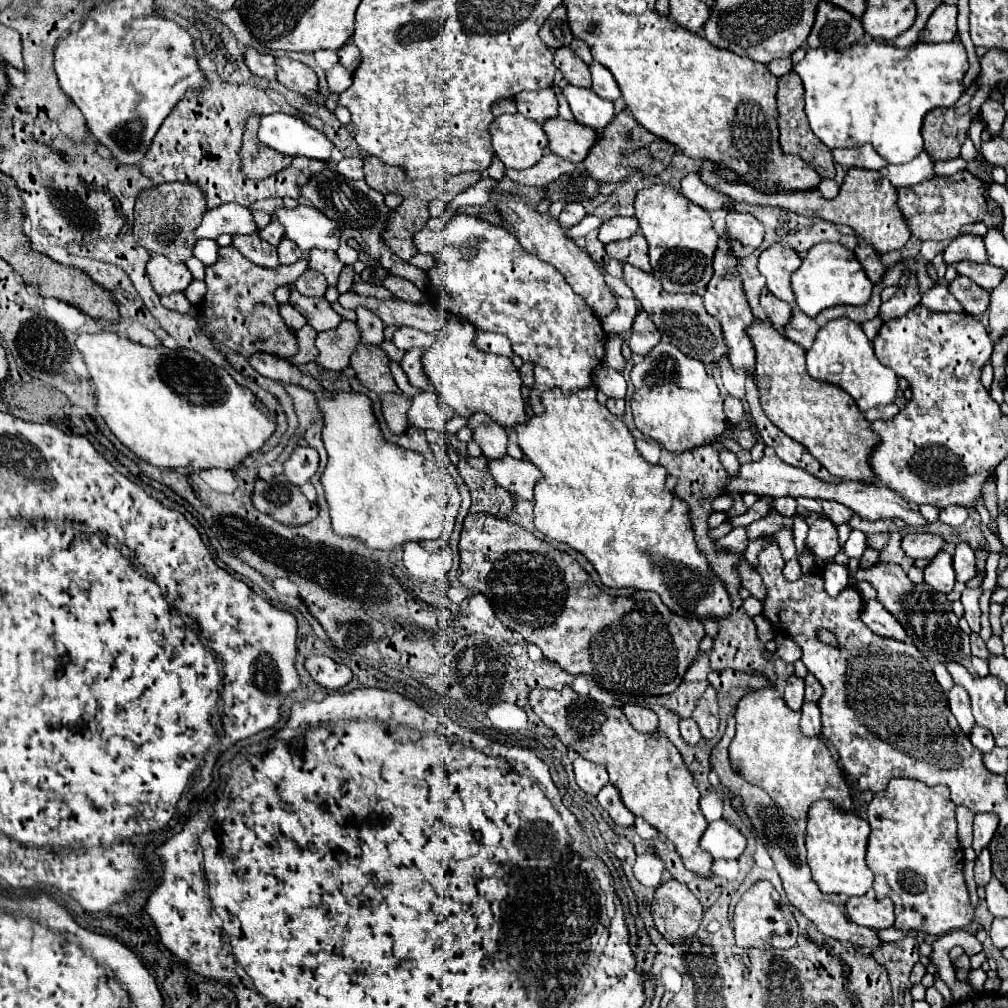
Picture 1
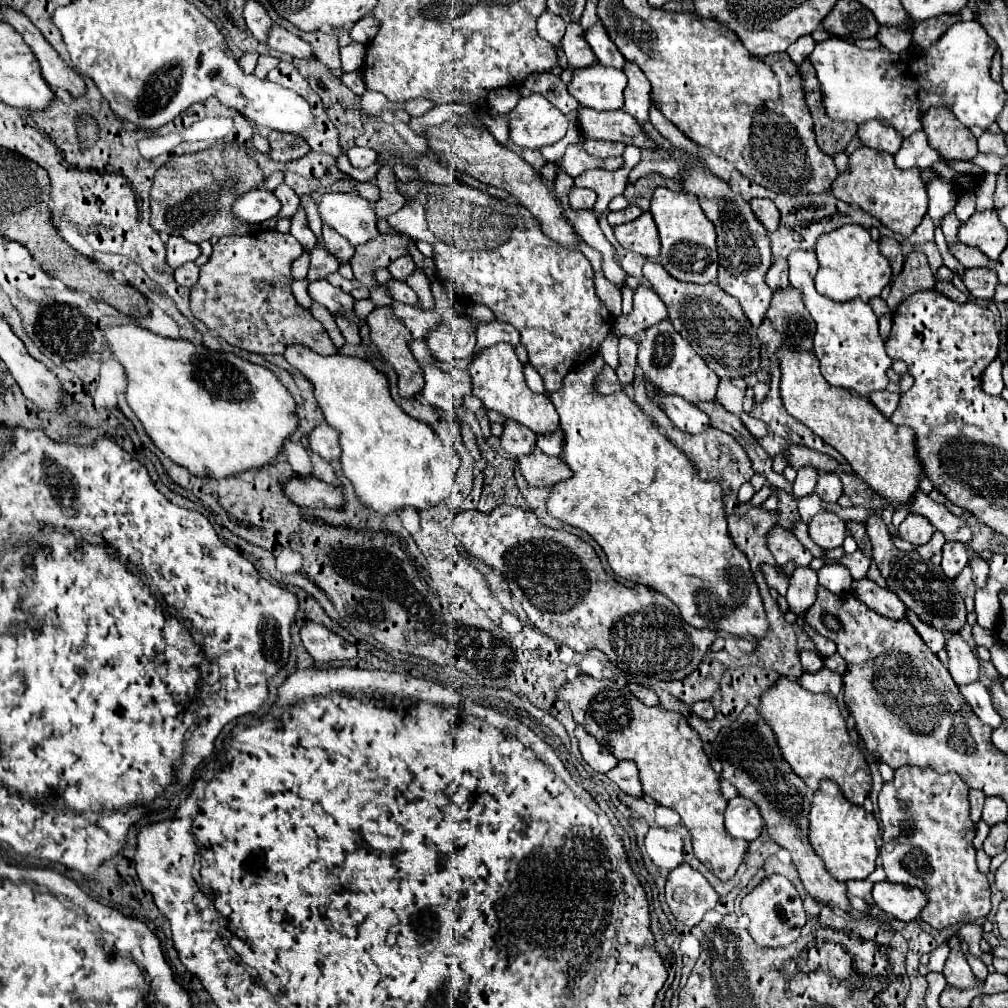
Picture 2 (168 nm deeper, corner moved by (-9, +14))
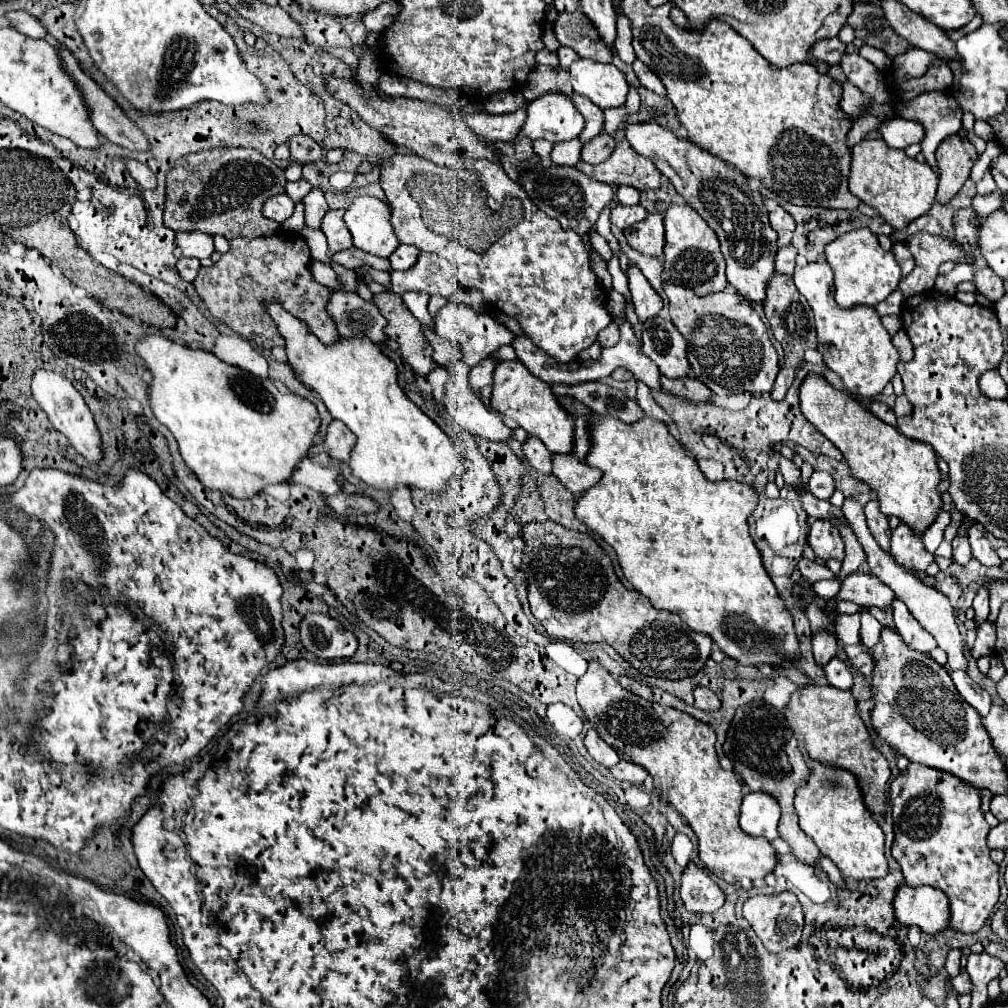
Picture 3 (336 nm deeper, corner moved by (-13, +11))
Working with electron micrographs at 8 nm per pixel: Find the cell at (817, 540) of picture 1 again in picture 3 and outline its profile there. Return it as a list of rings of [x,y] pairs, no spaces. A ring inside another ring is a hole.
[[[813,521],[809,529],[809,545],[813,547],[817,559],[843,559],[845,557],[845,543],[843,537],[831,521]]]

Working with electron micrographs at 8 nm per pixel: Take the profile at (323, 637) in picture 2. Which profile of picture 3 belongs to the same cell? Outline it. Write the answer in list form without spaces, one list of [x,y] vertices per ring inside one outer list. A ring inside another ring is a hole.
[[[305,615],[299,631],[303,647],[319,659],[347,659],[357,651],[355,635],[327,615]]]

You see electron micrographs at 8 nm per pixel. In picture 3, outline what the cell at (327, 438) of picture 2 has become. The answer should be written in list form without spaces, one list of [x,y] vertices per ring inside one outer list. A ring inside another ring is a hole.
[[[331,421],[323,443],[327,445],[327,453],[329,453],[333,459],[349,461],[349,453],[351,453],[351,449],[353,449],[355,437],[353,437],[353,433],[345,427],[345,423],[341,423],[341,421]]]

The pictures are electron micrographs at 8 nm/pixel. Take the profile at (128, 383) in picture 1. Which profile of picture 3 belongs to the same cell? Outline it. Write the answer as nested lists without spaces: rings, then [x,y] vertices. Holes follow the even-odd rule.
[[[141,335],[135,343],[135,351],[151,373],[149,405],[155,419],[173,433],[185,465],[207,489],[219,489],[237,499],[247,499],[265,485],[291,479],[293,469],[299,459],[307,455],[319,431],[319,415],[311,401],[281,389],[269,377],[261,379],[217,359],[209,351],[189,349],[163,335]]]

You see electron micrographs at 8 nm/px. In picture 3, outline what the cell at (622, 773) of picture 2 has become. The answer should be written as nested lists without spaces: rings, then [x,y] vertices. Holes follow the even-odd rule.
[[[621,761],[621,763],[617,763],[615,767],[611,767],[609,771],[611,771],[611,775],[613,775],[615,779],[627,781],[627,783],[633,783],[633,785],[643,785],[643,781],[645,781],[647,775],[649,775],[641,765],[629,763],[629,761]]]

